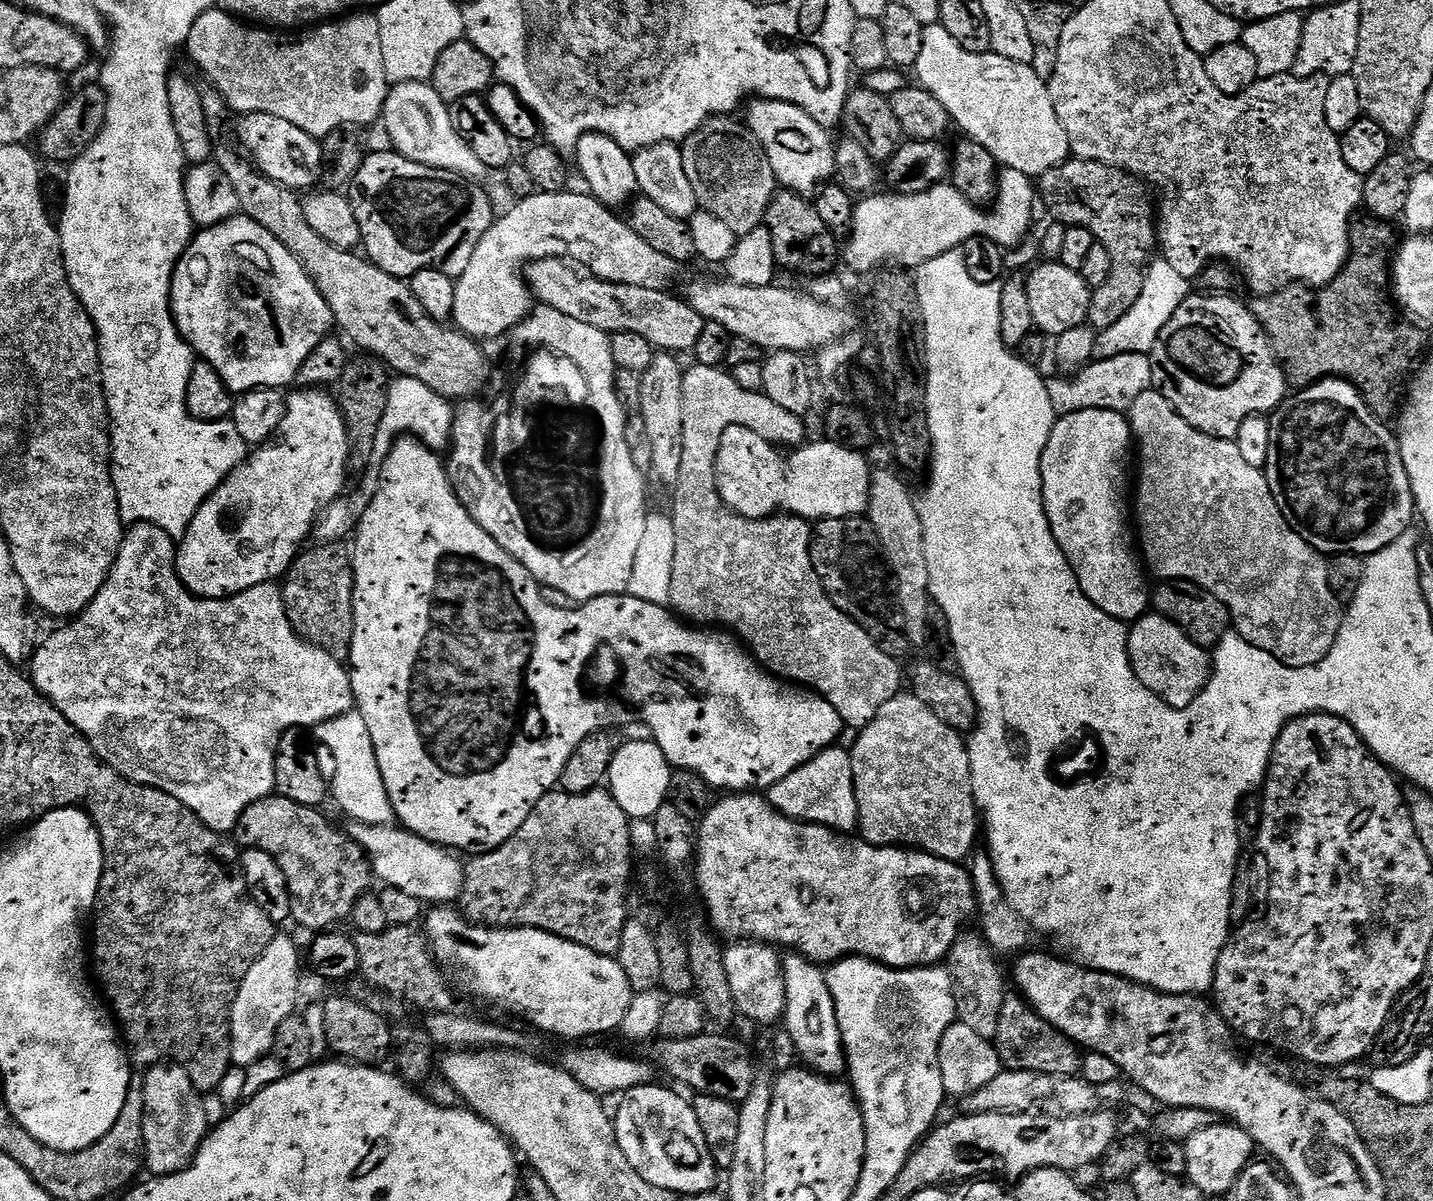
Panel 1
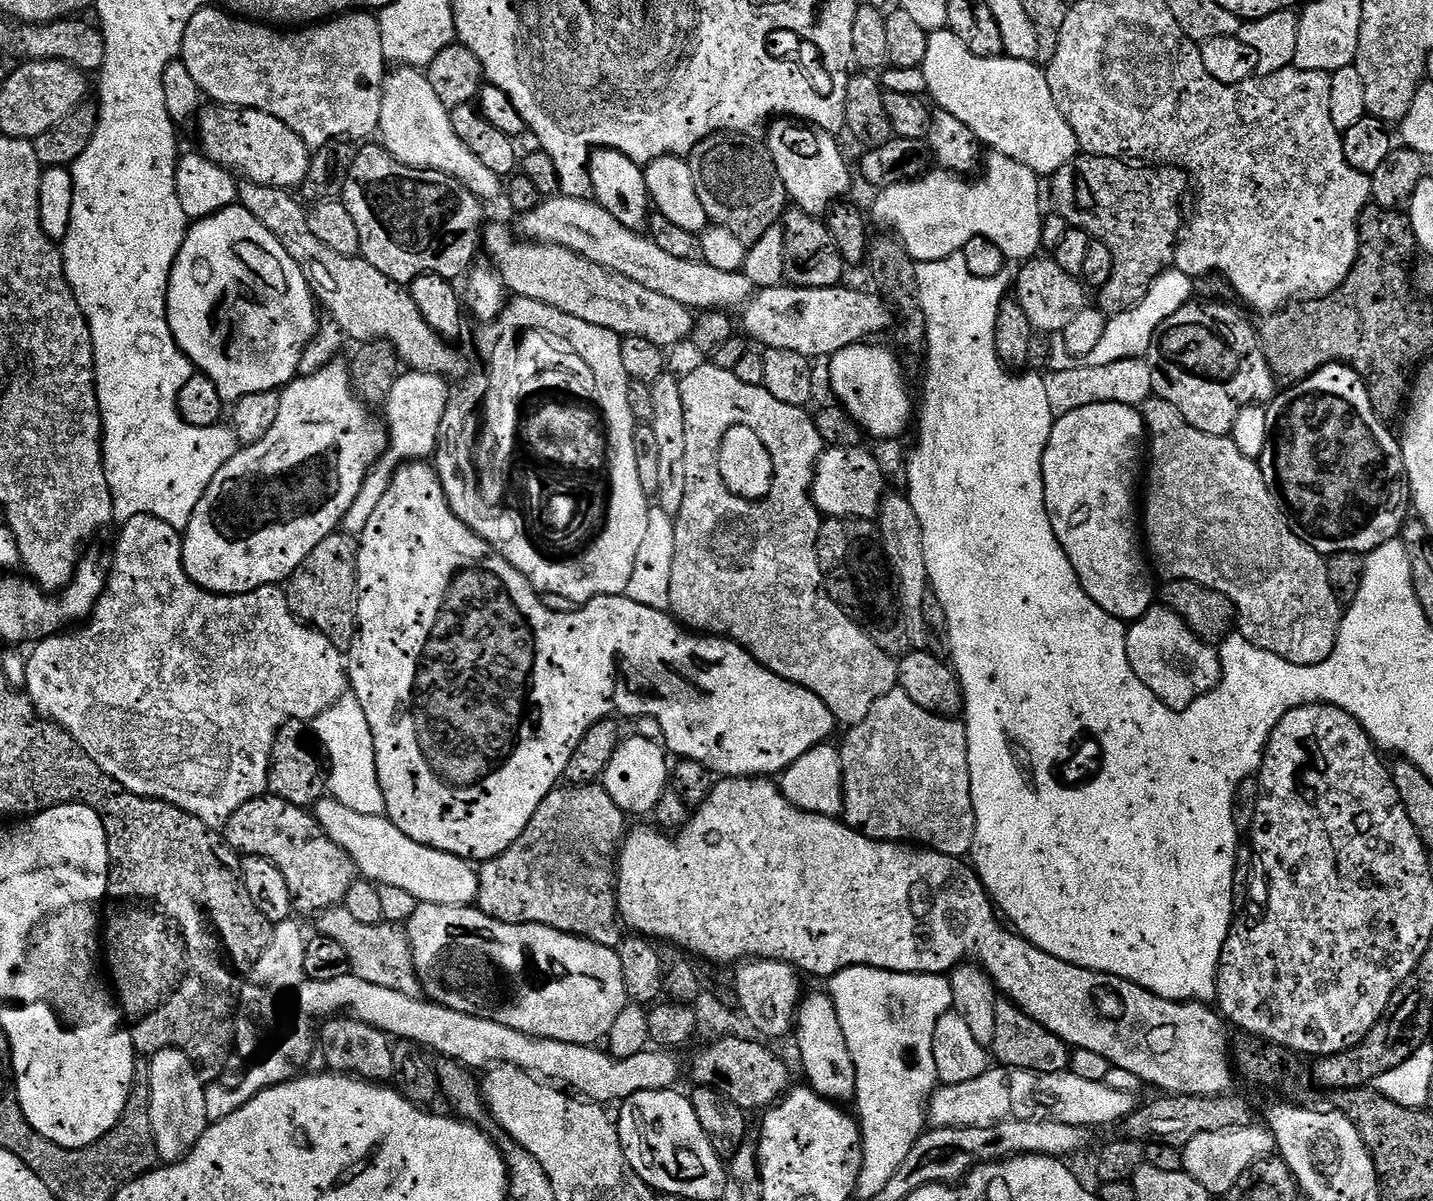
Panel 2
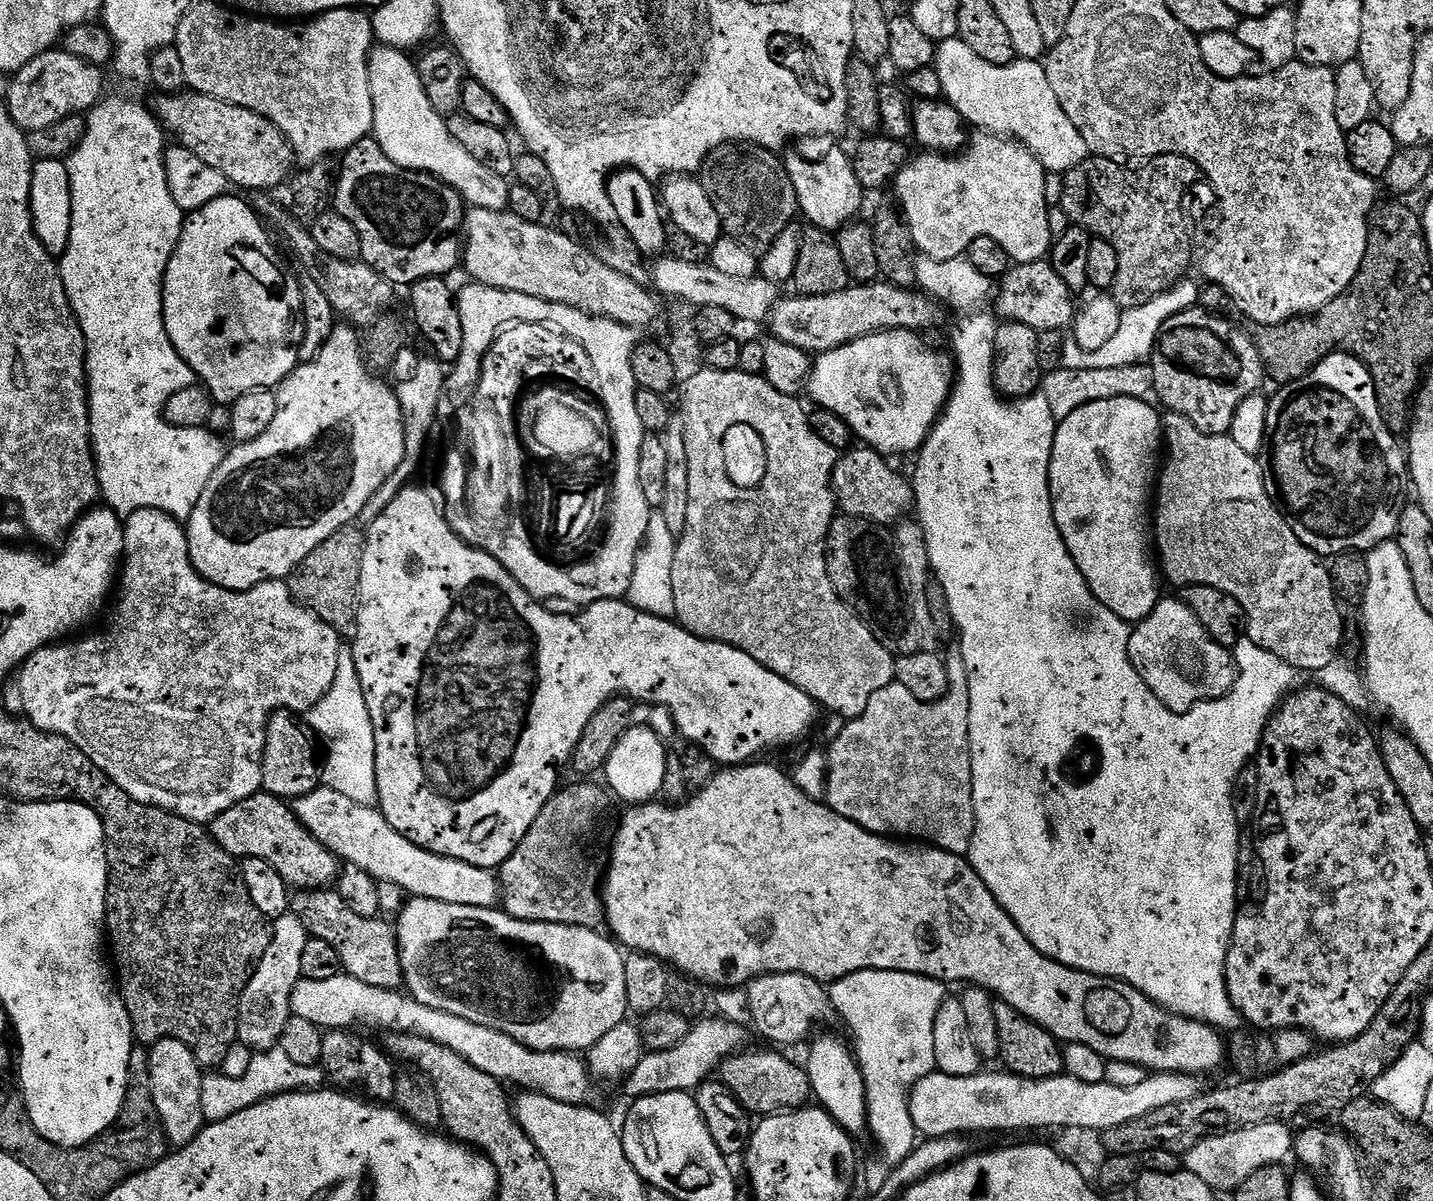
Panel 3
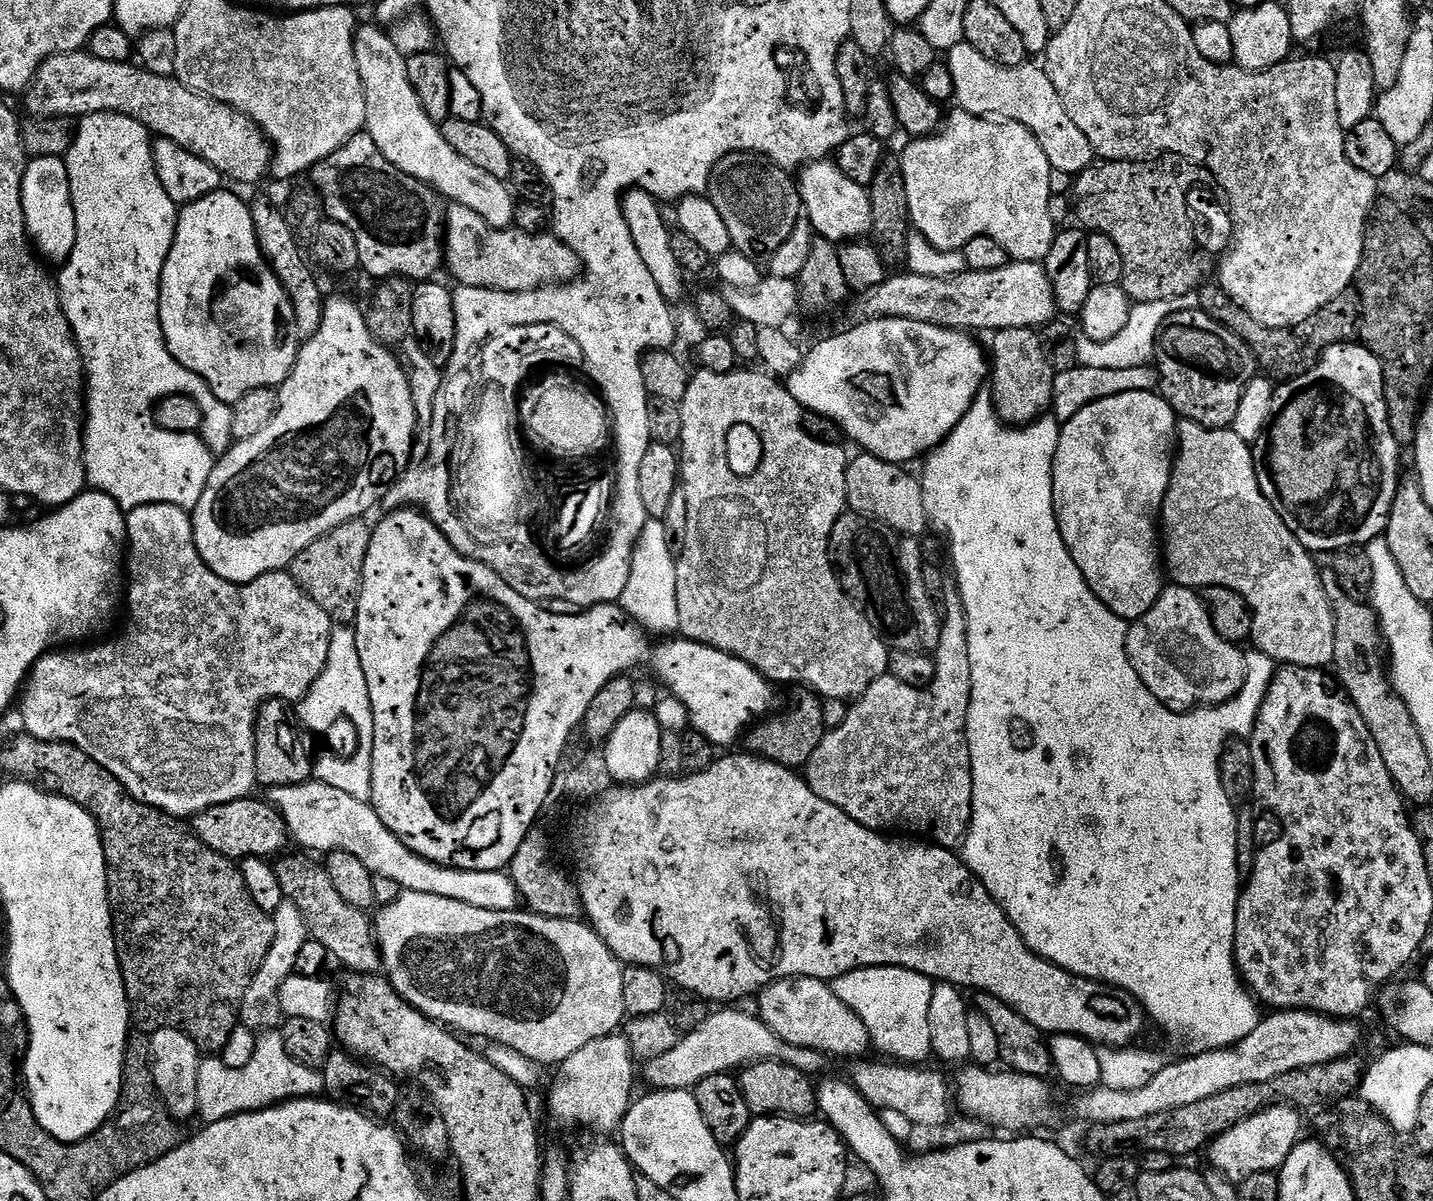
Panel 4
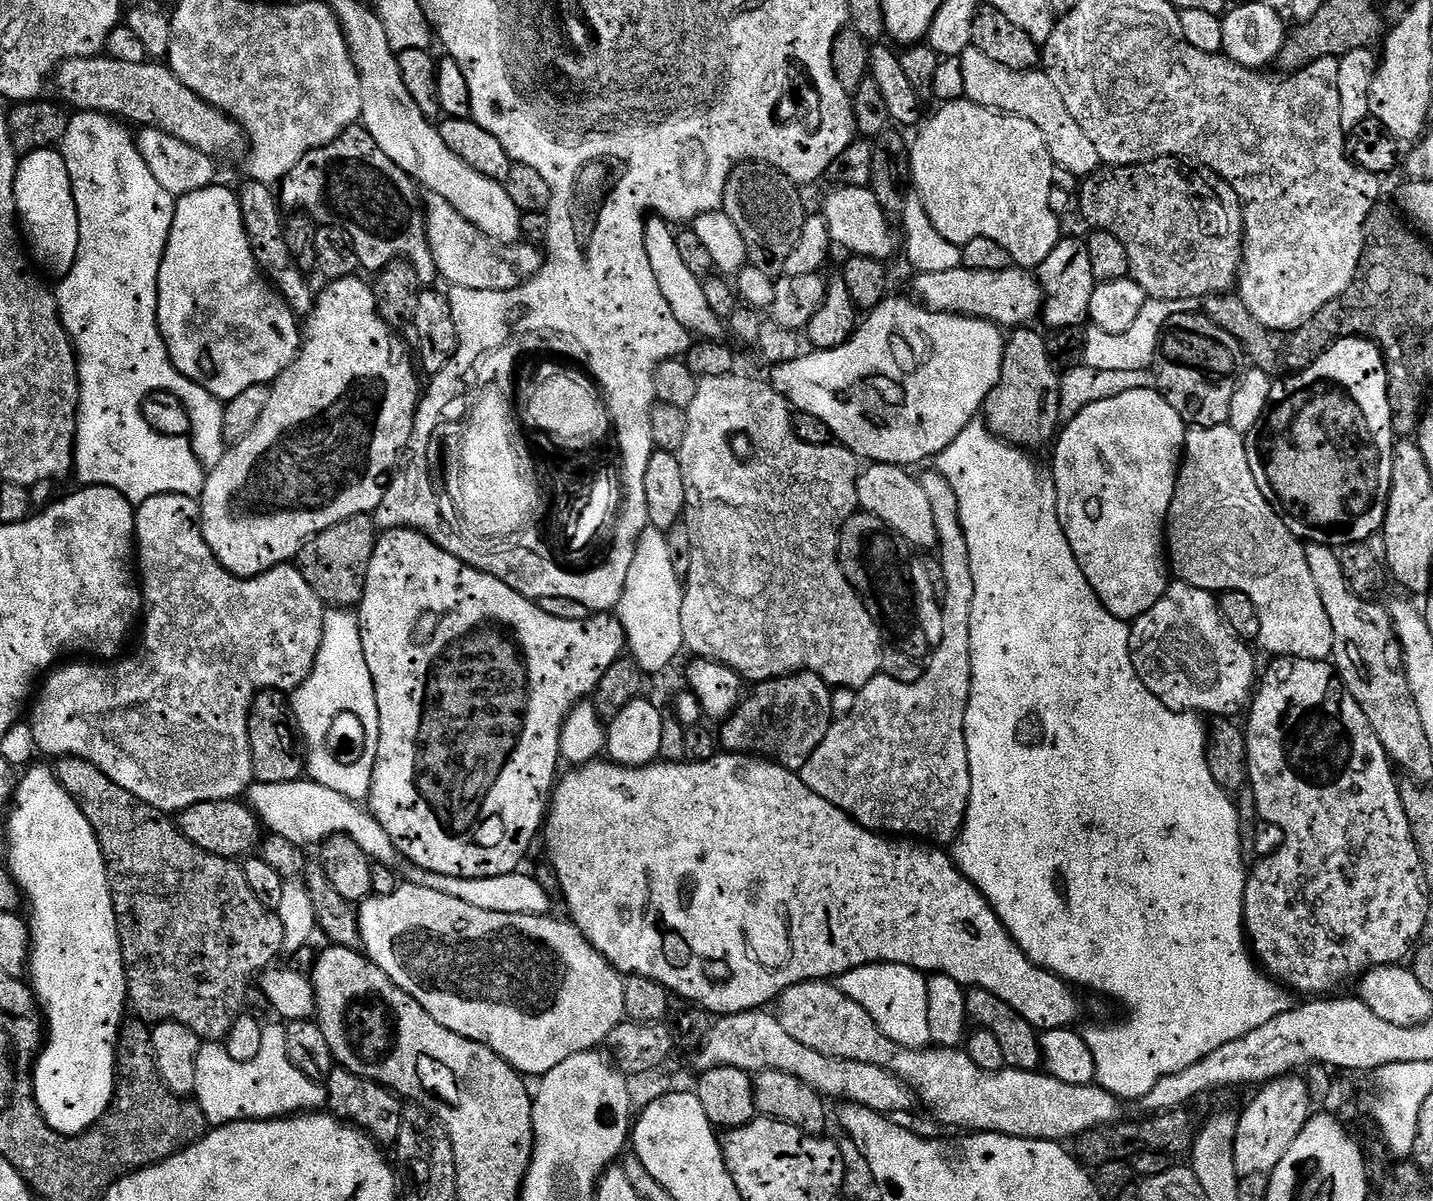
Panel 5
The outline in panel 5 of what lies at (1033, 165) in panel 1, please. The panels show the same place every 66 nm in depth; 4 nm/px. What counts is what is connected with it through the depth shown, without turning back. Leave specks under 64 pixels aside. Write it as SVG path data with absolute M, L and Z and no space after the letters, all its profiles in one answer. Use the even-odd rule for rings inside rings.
M970 47L959 57L962 66L962 82L967 99L978 106L992 108L996 112L1006 112L1010 116L1026 118L1026 122L1034 122L1038 130L1042 130L1042 138L1046 138L1046 146L1052 155L1053 165L1065 167L1076 177L1091 176L1102 161L1098 150L1094 150L1094 142L1086 138L1086 133L1074 118L1070 118L1070 110L1066 110L1066 102L1058 95L1054 82L1043 70L1019 72L1006 66L998 66L991 58L986 58L982 50Z

